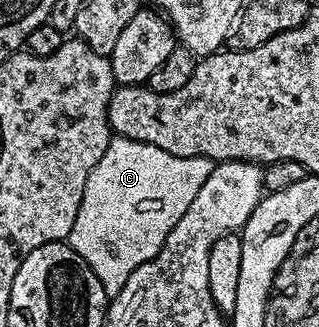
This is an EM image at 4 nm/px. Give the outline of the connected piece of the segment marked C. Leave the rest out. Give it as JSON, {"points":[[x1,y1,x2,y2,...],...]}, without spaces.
{"points":[[112,137,109,148,105,156,89,172,89,180,85,184,85,196,81,200,81,208,77,212,77,220,73,220,71,237,69,244,89,264,93,276,101,280,101,288,105,288,108,296,114,296,125,288,125,280,141,268,165,244,165,236,173,232,173,224,185,216,185,211,189,209,189,204,193,204,201,184,209,180,209,172,213,172,216,163,209,158,193,156,192,158,182,158,173,156,161,148,157,148,148,142,134,142,128,138]]}

